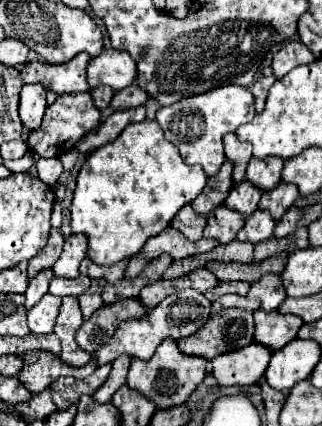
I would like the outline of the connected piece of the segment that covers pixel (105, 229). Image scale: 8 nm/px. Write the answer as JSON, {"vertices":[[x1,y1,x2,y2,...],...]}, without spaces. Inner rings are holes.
{"vertices":[[146,118,126,126,114,142,94,150,82,164,72,200,72,232,82,232,88,236,88,258,102,266,130,258,140,252,148,238,160,234,184,204,190,204,202,192,206,178,208,176,204,170,200,170,200,166,188,166,180,158,180,152,164,138,164,132,156,120]]}

